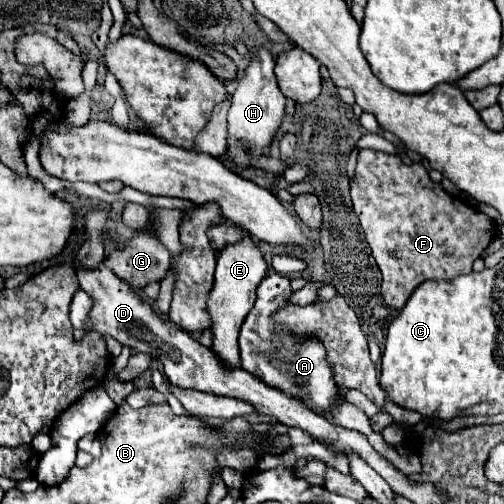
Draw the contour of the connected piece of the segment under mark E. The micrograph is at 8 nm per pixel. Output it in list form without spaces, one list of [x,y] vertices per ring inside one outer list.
[[[242,230],[242,232],[244,232],[244,236],[242,236],[240,242],[226,244],[218,252],[214,288],[212,288],[210,298],[208,298],[208,312],[212,316],[212,332],[214,332],[212,350],[228,366],[238,366],[240,364],[238,342],[236,342],[238,332],[240,332],[240,326],[242,326],[244,318],[248,316],[248,312],[252,310],[252,306],[256,302],[256,288],[258,288],[258,284],[264,280],[264,276],[268,272],[268,264],[266,264],[264,256],[262,256],[258,244],[252,240],[252,236],[246,230]]]

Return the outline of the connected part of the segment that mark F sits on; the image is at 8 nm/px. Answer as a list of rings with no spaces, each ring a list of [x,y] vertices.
[[[362,148],[358,152],[358,166],[354,180],[350,184],[350,196],[354,212],[360,216],[360,226],[364,230],[366,242],[372,248],[372,256],[382,272],[382,300],[384,306],[400,310],[414,288],[430,278],[450,280],[460,274],[472,272],[472,262],[480,258],[484,248],[490,244],[494,222],[480,210],[464,204],[460,198],[450,196],[442,190],[440,184],[428,178],[426,168],[420,162],[404,164],[400,156],[386,152]]]

